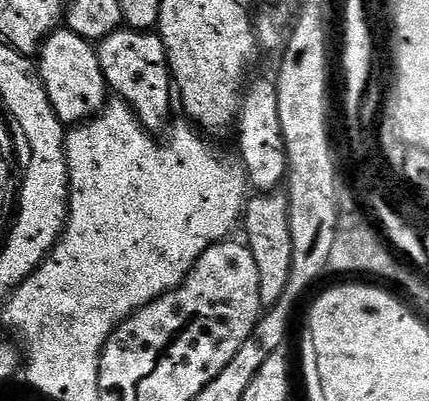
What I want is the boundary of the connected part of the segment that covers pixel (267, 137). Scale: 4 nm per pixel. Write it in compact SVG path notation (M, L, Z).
M270 80L268 82L252 82L249 83L248 89L241 99L236 119L238 150L242 153L240 161L245 169L249 185L255 191L274 192L287 181L287 170L289 168L284 131L280 124L277 88L275 83Z

